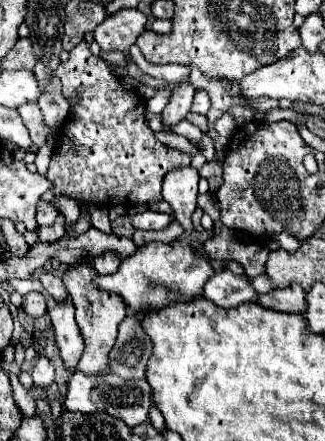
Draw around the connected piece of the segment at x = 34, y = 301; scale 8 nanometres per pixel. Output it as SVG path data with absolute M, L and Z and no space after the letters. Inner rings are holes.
M31 291L25 295L25 301L23 301L23 311L29 315L29 317L41 317L47 313L47 301L41 293L37 291Z

